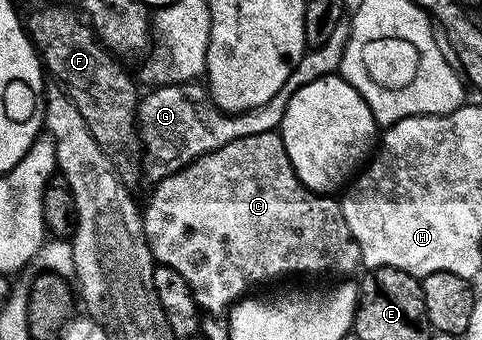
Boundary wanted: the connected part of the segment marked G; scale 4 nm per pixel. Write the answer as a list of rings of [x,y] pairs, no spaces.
[[[348,22],[340,23],[331,33],[331,37],[325,44],[318,47],[309,47],[305,54],[301,56],[300,61],[291,68],[287,81],[271,101],[259,105],[250,111],[239,111],[230,113],[222,111],[213,101],[212,95],[200,82],[190,81],[187,83],[167,83],[154,86],[150,95],[142,94],[137,104],[137,125],[139,128],[139,138],[143,148],[143,171],[150,180],[166,179],[168,175],[175,174],[176,171],[182,171],[187,165],[191,165],[199,157],[235,141],[239,137],[255,137],[255,133],[267,133],[268,131],[277,131],[283,121],[283,113],[287,113],[287,104],[291,102],[291,97],[303,89],[303,85],[311,85],[311,81],[319,81],[328,75],[336,75],[341,70],[343,53],[349,40]]]

